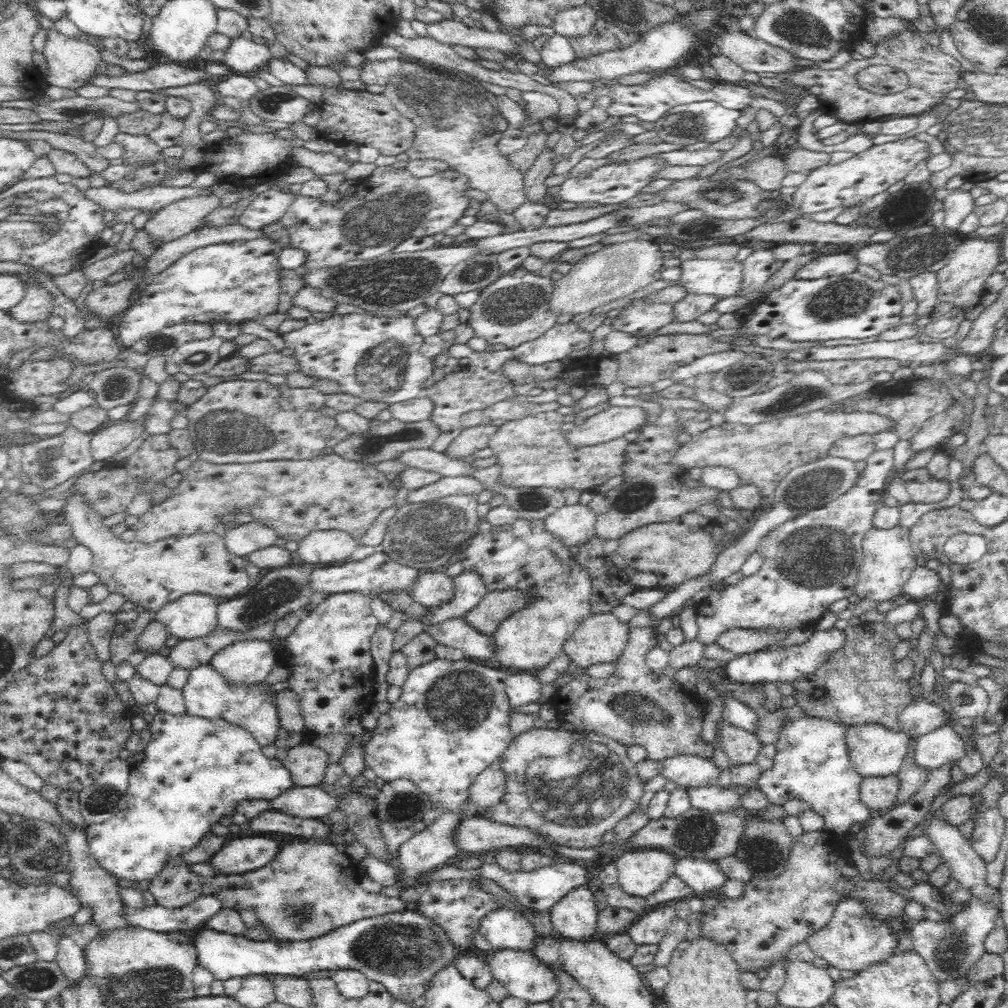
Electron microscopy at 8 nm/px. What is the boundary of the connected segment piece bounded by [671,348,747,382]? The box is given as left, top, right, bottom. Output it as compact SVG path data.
M733 348L727 351L707 354L697 358L690 364L686 364L686 366L680 366L671 375L671 379L674 382L682 382L686 379L700 376L700 374L716 374L719 370L726 368L726 366L740 362L740 360L744 359L744 356L747 356L746 353Z

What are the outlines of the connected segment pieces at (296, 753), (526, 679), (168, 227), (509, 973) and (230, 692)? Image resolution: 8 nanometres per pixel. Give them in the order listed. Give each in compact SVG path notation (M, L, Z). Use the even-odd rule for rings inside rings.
M301 744L288 749L284 767L292 774L292 787L318 787L328 768L328 754L312 744Z
M526 672L509 675L505 680L505 693L508 695L512 710L524 704L539 704L542 686L540 679Z
M208 193L183 198L164 206L144 224L143 230L150 237L150 246L158 249L194 231L204 216L208 216L218 204L219 198L214 193Z
M496 950L492 954L484 951L479 956L487 961L493 978L501 982L509 993L510 997L524 1000L528 1003L548 1002L556 996L559 987L559 980L556 980L555 973L543 960L536 958L532 952Z
M205 664L190 670L187 683L181 691L187 715L228 720L228 723L244 728L252 734L261 748L275 744L280 728L276 703L272 699L275 692L262 689L260 683L251 685L228 683L212 665Z

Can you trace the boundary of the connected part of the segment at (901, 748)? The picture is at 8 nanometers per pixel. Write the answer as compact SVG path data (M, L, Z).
M882 724L848 725L846 731L846 745L851 766L862 778L897 776L908 754L910 743L910 736L900 731L892 731Z

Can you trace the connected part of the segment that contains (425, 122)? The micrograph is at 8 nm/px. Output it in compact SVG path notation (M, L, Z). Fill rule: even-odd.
M404 60L400 71L384 86L383 95L398 109L402 116L415 124L415 139L406 154L412 160L432 159L444 161L449 169L455 169L468 176L469 188L476 188L488 196L497 208L513 214L527 201L524 190L524 173L511 165L507 157L502 157L498 142L501 134L509 127L508 121L498 112L497 96L480 85L479 81L466 74L443 67L431 66L424 62Z

